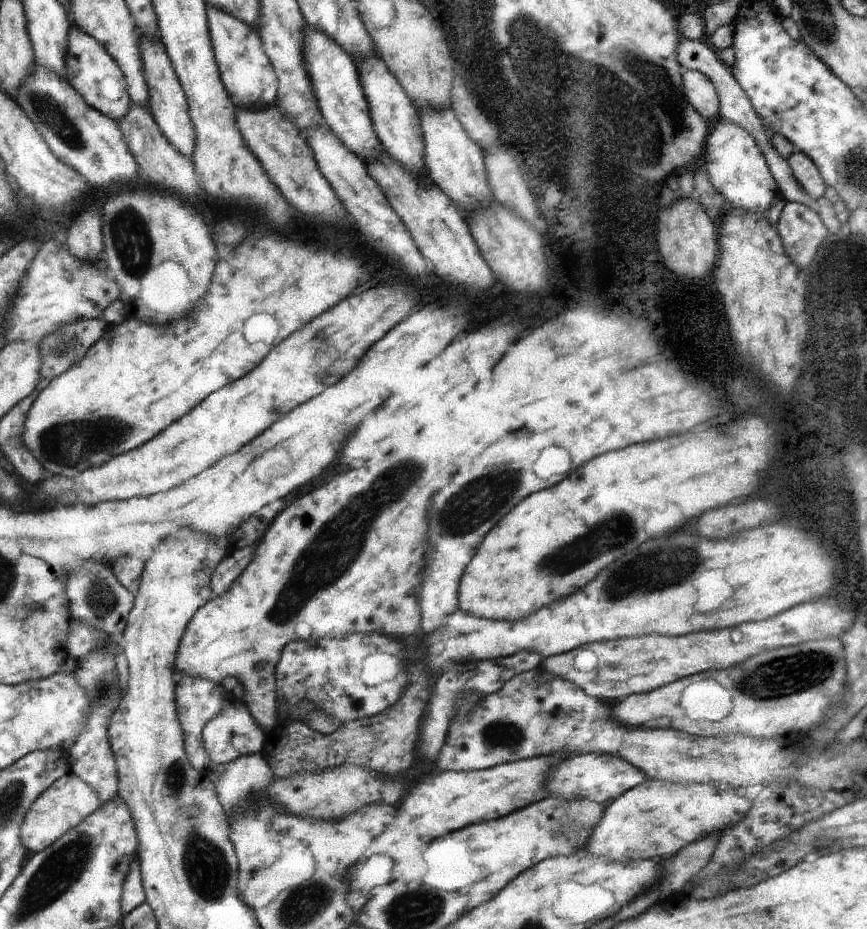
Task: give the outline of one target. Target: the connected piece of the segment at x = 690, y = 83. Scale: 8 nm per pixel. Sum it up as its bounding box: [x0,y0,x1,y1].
[685,70,719,120]

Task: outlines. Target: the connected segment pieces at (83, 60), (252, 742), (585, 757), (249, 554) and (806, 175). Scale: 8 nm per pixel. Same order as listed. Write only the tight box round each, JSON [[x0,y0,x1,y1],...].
[[65,24,132,119],[204,695,264,766],[547,753,646,803],[212,542,258,596],[787,151,828,200]]

